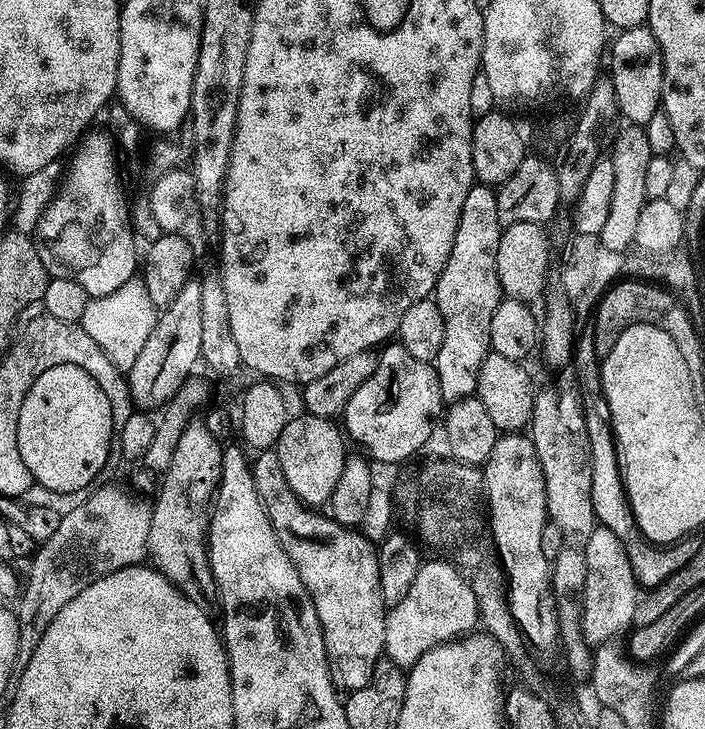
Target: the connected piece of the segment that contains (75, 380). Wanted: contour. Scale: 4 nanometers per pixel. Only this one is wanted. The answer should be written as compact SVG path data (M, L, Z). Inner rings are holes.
M69 364L54 366L30 386L18 414L18 450L39 487L52 492L82 491L99 477L113 448L110 402L86 370Z

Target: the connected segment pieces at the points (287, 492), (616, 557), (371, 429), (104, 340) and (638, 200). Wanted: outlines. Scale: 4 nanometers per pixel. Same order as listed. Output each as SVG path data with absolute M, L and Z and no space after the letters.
M274 450L261 452L251 465L254 486L258 490L258 498L278 534L278 542L286 550L290 562L298 570L298 578L306 586L312 599L314 610L318 614L320 629L324 635L324 649L328 655L328 672L332 675L332 683L341 693L349 694L362 690L372 683L372 671L376 661L384 656L384 618L386 605L380 589L380 557L373 541L364 537L363 531L355 527L340 524L331 515L322 513L315 507L300 500L298 494L286 482L286 474L282 474L282 462L278 462L278 454Z
M599 526L593 530L590 534L590 542L586 542L584 547L584 557L586 558L586 586L582 597L584 635L589 641L600 646L605 640L619 637L622 633L620 631L631 625L634 618L634 606L638 599L638 585L634 578L634 570L630 570L630 558L626 558L626 550L622 542L618 542L617 536L610 534L610 530Z
M392 342L379 353L376 369L358 390L354 390L354 398L344 407L342 413L343 427L348 427L347 435L364 443L368 450L367 455L373 461L381 460L384 464L400 464L408 460L432 436L432 427L437 427L442 413L445 411L446 402L442 398L442 390L438 382L438 373L429 361L414 358L398 342Z
M133 278L126 281L114 294L106 294L89 299L85 313L82 314L79 325L106 350L106 358L114 362L121 370L134 366L134 358L146 346L146 338L150 338L150 330L154 330L158 309L150 302L150 294L146 290L143 279Z
M642 124L623 125L624 129L617 134L612 140L612 153L610 159L614 166L614 194L610 198L610 214L606 214L606 226L602 226L598 237L598 243L603 251L613 254L627 253L633 247L635 242L634 230L638 230L638 214L642 214L646 203L646 169L650 167L650 158L652 151L650 150L650 138L646 138L646 130Z

